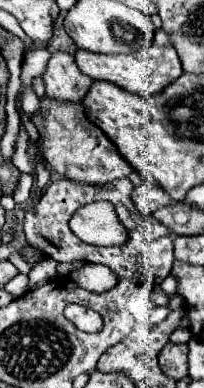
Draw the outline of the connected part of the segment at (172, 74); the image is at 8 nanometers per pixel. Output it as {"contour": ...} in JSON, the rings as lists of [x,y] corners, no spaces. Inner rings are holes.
{"contour":[[[162,28],[156,30],[152,44],[146,48],[140,48],[130,54],[94,54],[88,50],[76,50],[74,54],[78,68],[90,76],[92,80],[108,80],[118,84],[120,88],[140,94],[140,96],[154,96],[154,92],[162,92],[166,84],[176,80],[182,74],[182,64],[178,60],[178,54],[170,42],[170,36]]]}

